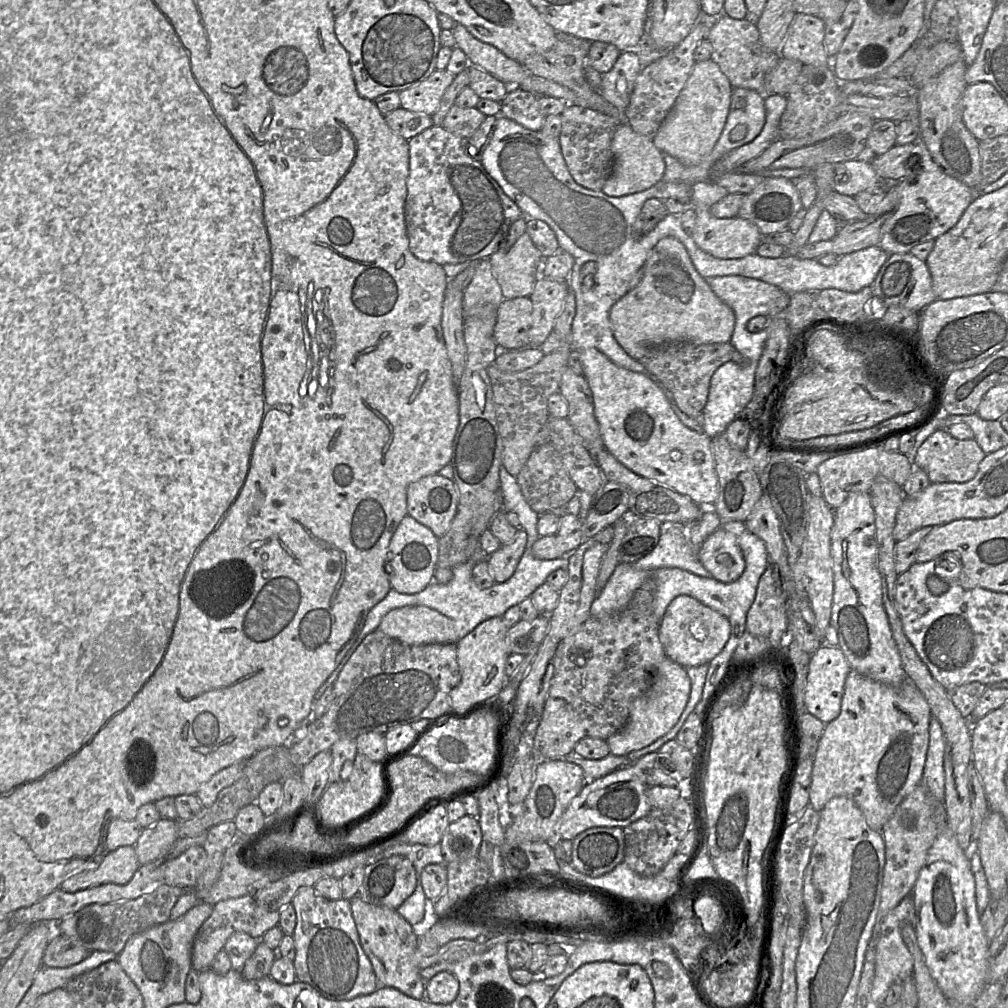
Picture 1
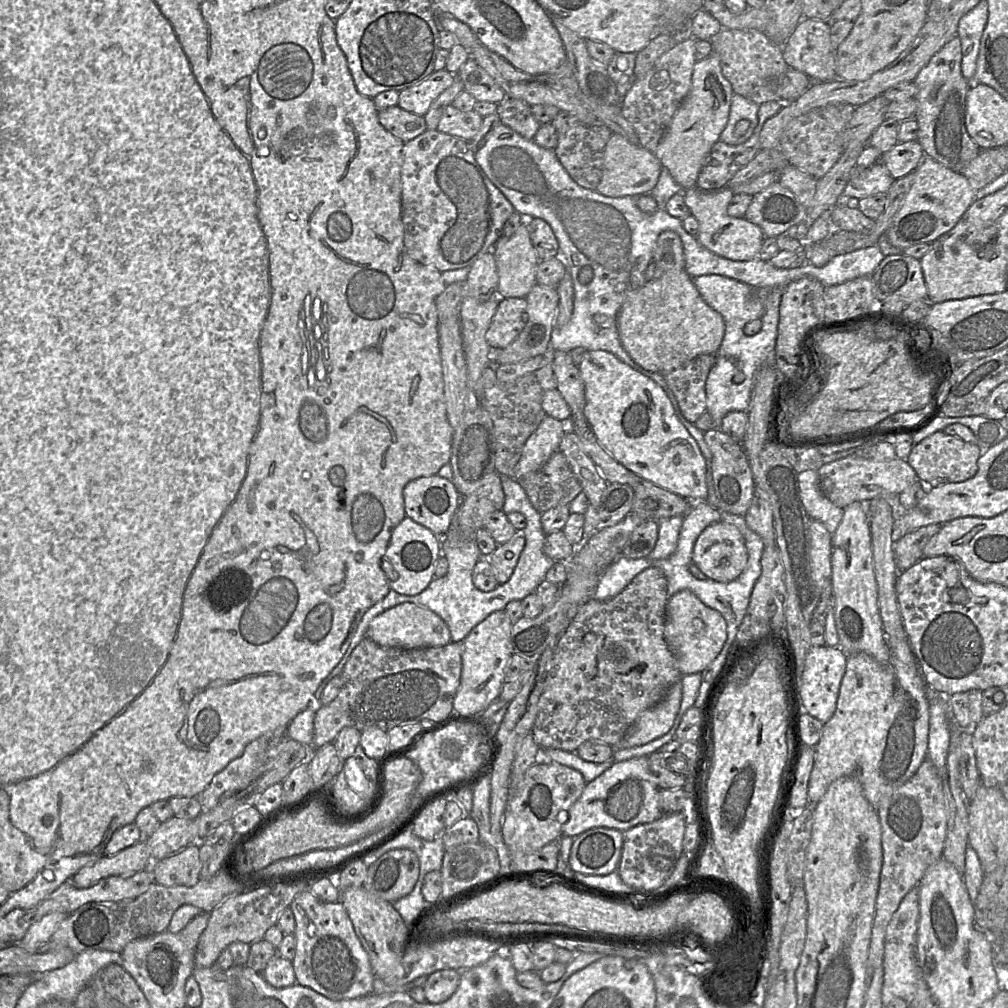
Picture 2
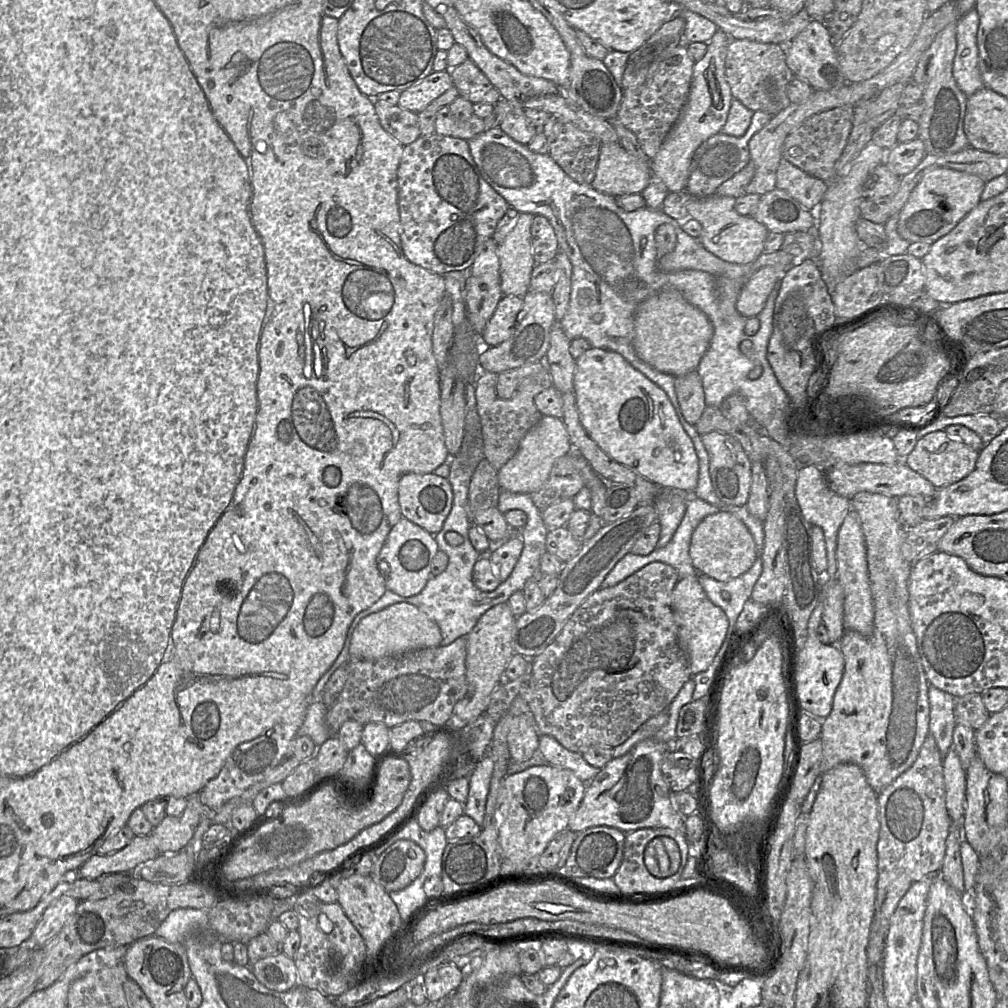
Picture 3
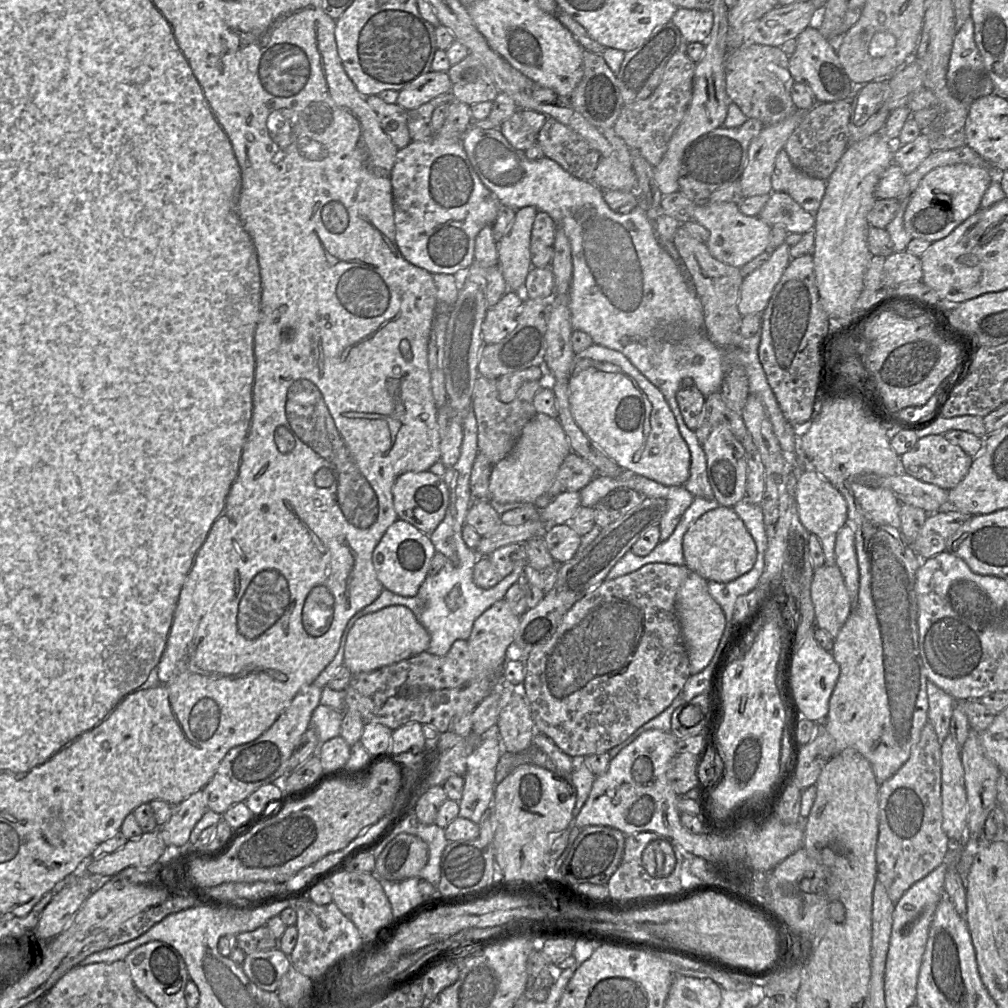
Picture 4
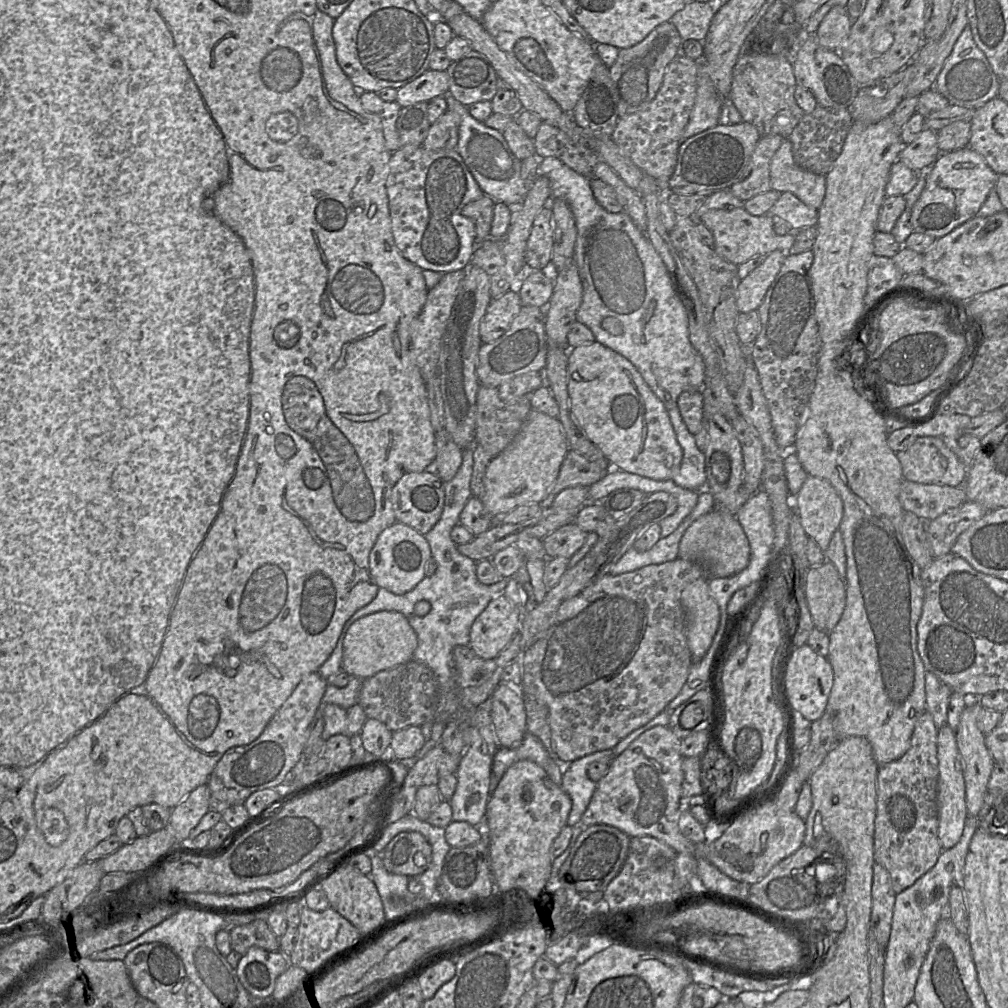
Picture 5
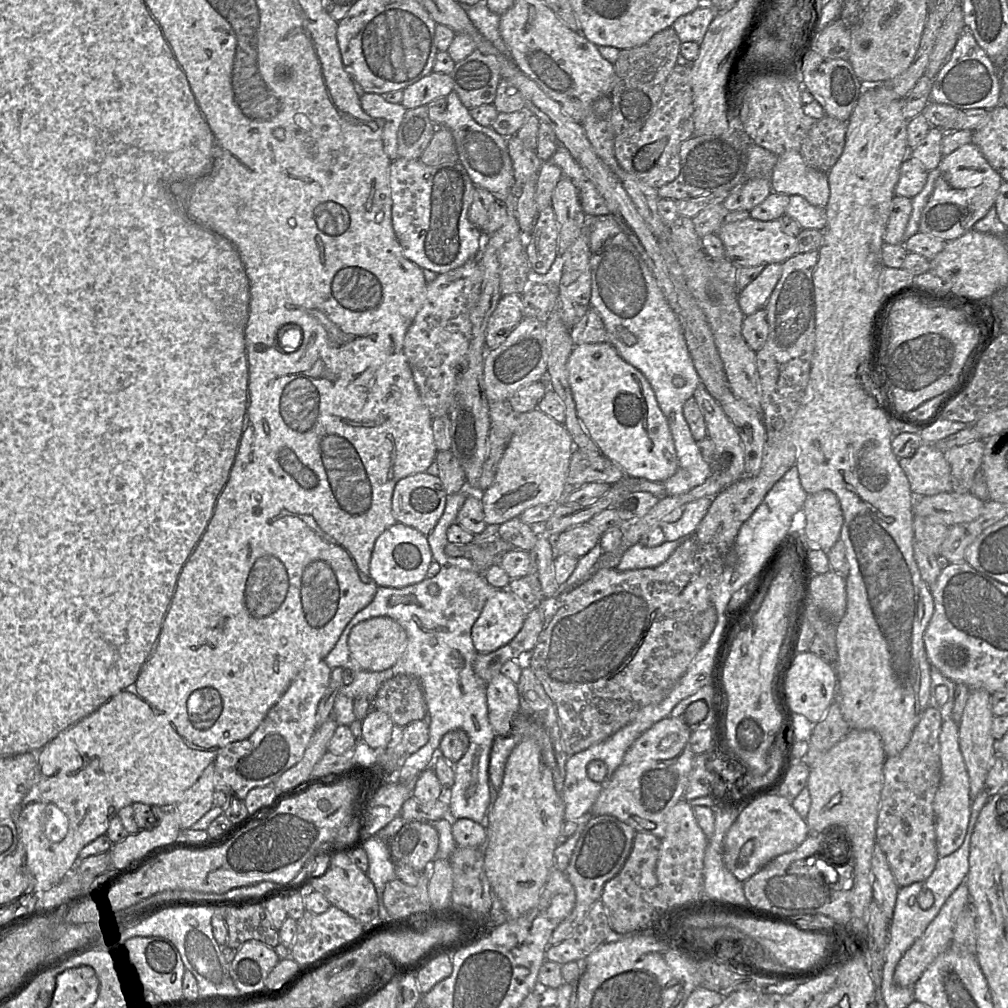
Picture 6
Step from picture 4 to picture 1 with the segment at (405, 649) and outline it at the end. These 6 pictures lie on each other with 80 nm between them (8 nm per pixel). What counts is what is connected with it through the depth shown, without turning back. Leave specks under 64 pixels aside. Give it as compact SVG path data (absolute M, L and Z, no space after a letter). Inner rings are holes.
M406 606L389 611L377 630L409 645L457 644L454 621L427 606Z

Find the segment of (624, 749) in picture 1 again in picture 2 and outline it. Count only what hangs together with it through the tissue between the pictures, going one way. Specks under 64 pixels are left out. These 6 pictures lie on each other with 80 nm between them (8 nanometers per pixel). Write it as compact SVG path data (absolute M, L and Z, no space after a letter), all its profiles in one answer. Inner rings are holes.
M680 680L668 690L668 693L660 702L643 711L634 722L634 724L631 726L629 731L626 733L626 735L622 738L620 743L618 743L618 745L616 746L611 747L613 747L615 750L641 746L668 733L673 726L676 715L679 711L681 699L682 683Z

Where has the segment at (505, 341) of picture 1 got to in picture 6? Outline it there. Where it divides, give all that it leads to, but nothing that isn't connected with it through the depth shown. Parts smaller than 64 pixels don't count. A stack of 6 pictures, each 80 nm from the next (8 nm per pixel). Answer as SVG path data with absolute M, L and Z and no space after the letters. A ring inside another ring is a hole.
M502 296L489 318L485 337L487 350L496 349L502 344L523 317L522 296Z

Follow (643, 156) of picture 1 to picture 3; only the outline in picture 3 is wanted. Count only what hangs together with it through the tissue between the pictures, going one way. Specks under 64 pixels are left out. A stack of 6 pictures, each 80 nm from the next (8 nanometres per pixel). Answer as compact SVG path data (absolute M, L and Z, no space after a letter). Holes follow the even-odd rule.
M619 142L601 147L591 186L608 195L641 194L652 181L650 165L632 156Z

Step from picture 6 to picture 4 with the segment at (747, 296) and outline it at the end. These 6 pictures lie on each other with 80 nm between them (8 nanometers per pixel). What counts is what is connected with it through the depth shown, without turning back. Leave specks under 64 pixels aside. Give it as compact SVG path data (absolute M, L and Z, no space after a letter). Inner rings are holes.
M784 242L771 252L766 262L743 278L737 303L741 316L761 314L764 311L774 287L792 259L790 248Z

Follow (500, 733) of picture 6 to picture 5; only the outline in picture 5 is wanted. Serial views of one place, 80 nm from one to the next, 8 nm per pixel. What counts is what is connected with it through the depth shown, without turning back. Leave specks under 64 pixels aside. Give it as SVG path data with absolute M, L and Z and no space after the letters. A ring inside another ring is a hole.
M501 682L492 693L491 718L501 747L518 747L527 733L521 687Z

